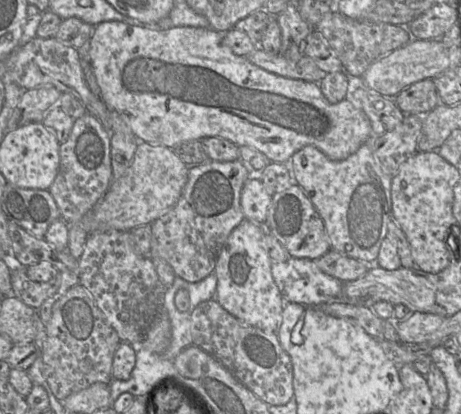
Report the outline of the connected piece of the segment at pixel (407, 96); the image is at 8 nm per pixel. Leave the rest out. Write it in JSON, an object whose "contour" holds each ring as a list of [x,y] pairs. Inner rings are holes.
{"contour":[[[431,78],[408,86],[394,99],[397,106],[405,114],[419,116],[429,113],[440,103],[434,80]]]}

